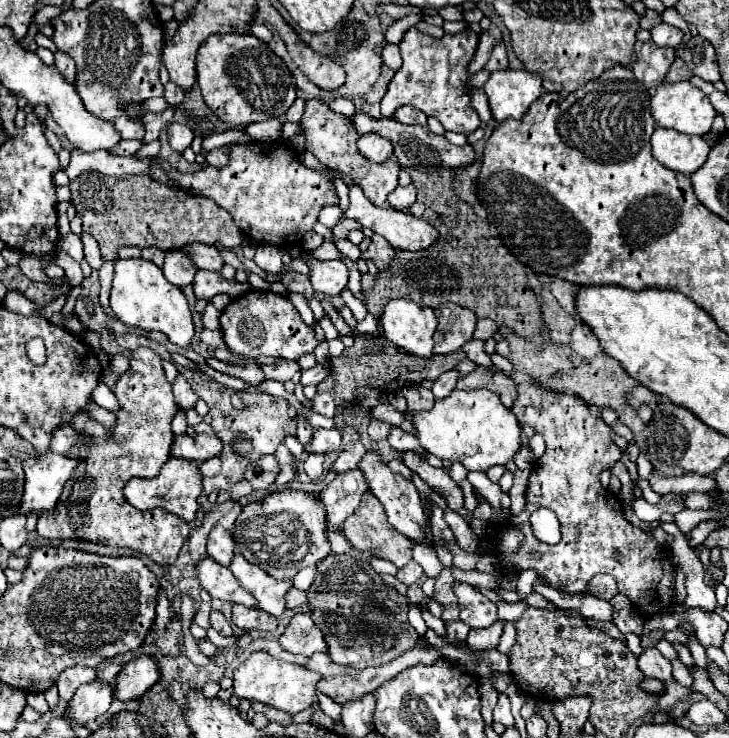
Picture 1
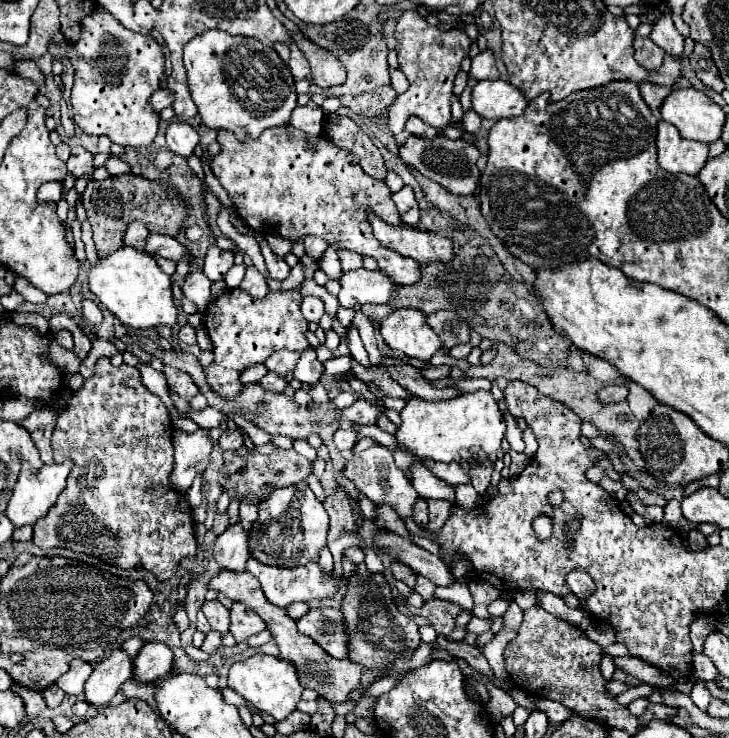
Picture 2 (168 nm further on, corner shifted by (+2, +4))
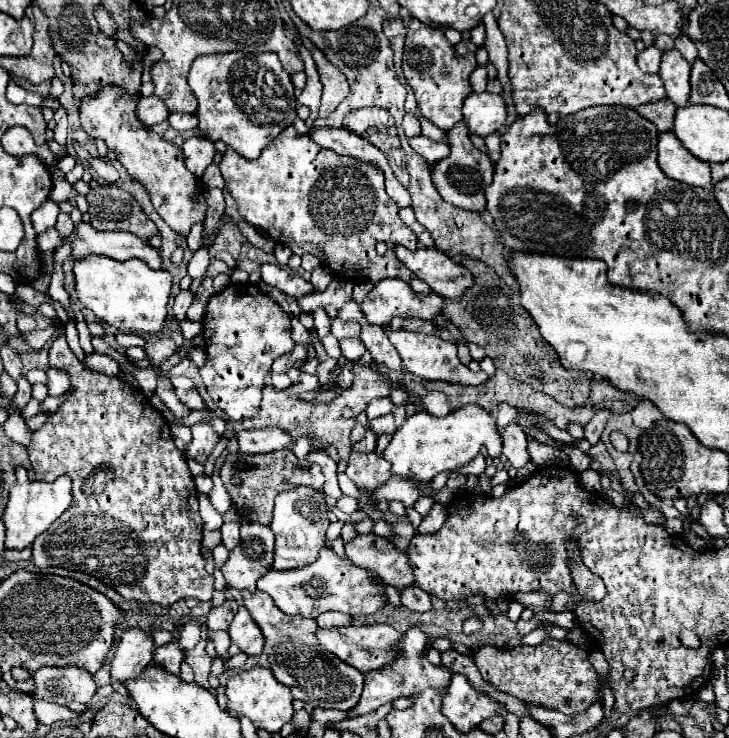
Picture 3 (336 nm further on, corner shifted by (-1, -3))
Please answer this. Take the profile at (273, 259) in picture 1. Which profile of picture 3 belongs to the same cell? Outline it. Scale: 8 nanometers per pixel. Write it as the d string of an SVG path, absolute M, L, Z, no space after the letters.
M261 265L261 277L267 285L277 287L279 291L297 297L297 295L305 295L305 293L313 293L313 285L309 281L305 281L301 275L297 275L295 271L281 267L281 265Z

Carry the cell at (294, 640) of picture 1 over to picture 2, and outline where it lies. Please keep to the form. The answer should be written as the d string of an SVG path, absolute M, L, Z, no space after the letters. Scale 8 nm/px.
M316 608L298 618L298 630L320 644L334 658L348 658L348 634L344 616L336 608Z

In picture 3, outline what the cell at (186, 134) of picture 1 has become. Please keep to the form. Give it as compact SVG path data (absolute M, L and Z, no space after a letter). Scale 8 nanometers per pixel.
M189 137L183 143L183 157L185 157L185 167L193 171L193 175L201 177L203 171L213 163L215 147L205 137Z

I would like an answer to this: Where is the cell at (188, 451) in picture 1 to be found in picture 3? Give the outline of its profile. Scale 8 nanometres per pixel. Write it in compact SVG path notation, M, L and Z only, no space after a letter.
M251 429L251 431L237 433L239 451L245 455L277 451L277 449L283 449L289 441L291 437L281 429Z

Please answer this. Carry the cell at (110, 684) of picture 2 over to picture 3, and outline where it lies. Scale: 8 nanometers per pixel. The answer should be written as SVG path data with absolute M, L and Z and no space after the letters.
M127 629L123 631L115 655L111 659L111 679L117 683L125 683L135 679L151 665L153 659L153 639L141 629Z

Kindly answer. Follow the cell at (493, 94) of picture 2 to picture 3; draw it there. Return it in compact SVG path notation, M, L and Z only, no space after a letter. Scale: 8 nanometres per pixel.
M485 91L481 95L469 95L463 103L463 119L473 135L487 137L499 131L507 125L507 117L507 105L501 95L491 95Z

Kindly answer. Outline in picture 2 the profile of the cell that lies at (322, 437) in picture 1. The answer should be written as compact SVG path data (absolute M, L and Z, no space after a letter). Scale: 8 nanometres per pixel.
M338 428L338 430L334 432L334 444L336 444L336 448L338 448L340 452L352 450L354 444L356 444L356 438L358 438L358 434L356 434L352 428Z

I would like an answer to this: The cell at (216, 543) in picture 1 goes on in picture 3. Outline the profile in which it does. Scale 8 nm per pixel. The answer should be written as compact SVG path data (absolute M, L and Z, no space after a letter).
M241 523L241 541L229 551L221 573L233 589L255 591L255 581L271 569L273 563L273 533L261 523Z

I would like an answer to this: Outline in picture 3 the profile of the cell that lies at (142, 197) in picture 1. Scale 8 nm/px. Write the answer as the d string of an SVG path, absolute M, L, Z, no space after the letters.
M115 185L89 191L87 201L91 227L97 231L131 231L141 239L159 235L157 225L143 213L137 199Z

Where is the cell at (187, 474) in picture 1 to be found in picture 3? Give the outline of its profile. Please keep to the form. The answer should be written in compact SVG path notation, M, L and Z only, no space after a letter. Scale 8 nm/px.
M193 425L191 431L193 431L193 441L185 447L183 453L185 457L195 459L197 463L205 463L219 441L219 435L209 425Z

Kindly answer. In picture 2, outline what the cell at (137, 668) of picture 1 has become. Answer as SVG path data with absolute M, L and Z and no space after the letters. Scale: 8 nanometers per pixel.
M146 642L134 658L136 682L156 682L172 672L172 650L162 642Z

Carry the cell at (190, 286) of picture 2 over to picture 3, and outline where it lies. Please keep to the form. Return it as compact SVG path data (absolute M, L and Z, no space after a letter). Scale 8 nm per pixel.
M183 289L183 291L175 297L173 315L175 315L177 319L185 319L185 311L187 311L187 307L193 303L193 299L195 299L195 295L193 295L189 289Z

